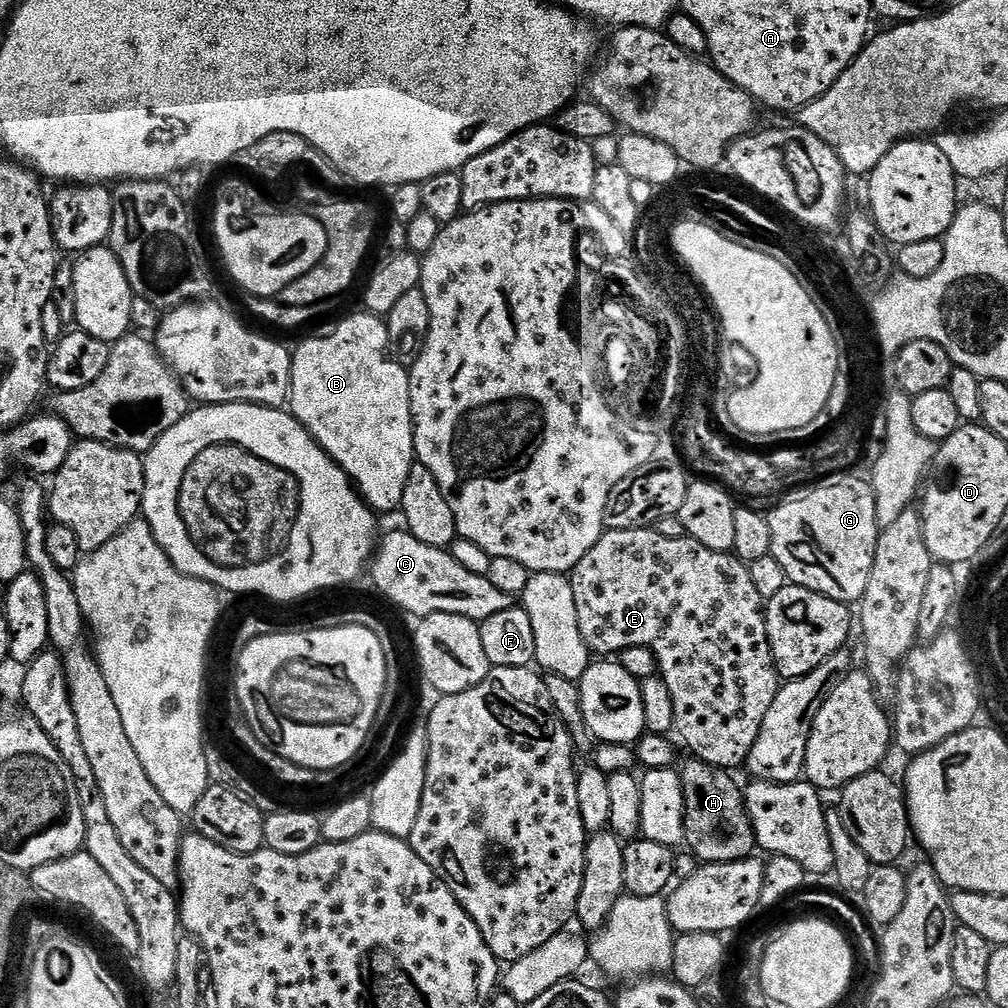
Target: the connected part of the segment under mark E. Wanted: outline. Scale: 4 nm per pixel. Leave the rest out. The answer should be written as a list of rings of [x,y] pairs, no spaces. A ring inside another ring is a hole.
[[[652,526],[605,531],[603,538],[590,549],[586,558],[582,558],[582,562],[578,562],[572,569],[570,579],[574,590],[574,606],[578,610],[578,630],[582,630],[582,638],[588,643],[589,652],[600,658],[608,658],[630,646],[651,648],[658,661],[659,675],[664,677],[666,686],[670,686],[670,698],[674,698],[675,735],[684,739],[685,746],[692,751],[689,753],[695,759],[729,770],[736,770],[739,764],[740,767],[747,765],[750,750],[758,738],[758,730],[762,730],[762,718],[766,718],[766,710],[770,710],[770,705],[774,703],[782,681],[797,680],[822,666],[822,662],[826,662],[847,645],[844,643],[847,642],[852,628],[854,632],[854,612],[849,605],[791,582],[779,594],[774,594],[774,598],[766,604],[762,594],[758,594],[758,589],[754,587],[754,578],[750,578],[748,565],[732,552],[710,550],[689,535],[682,538],[662,538],[662,534],[658,534]]]

